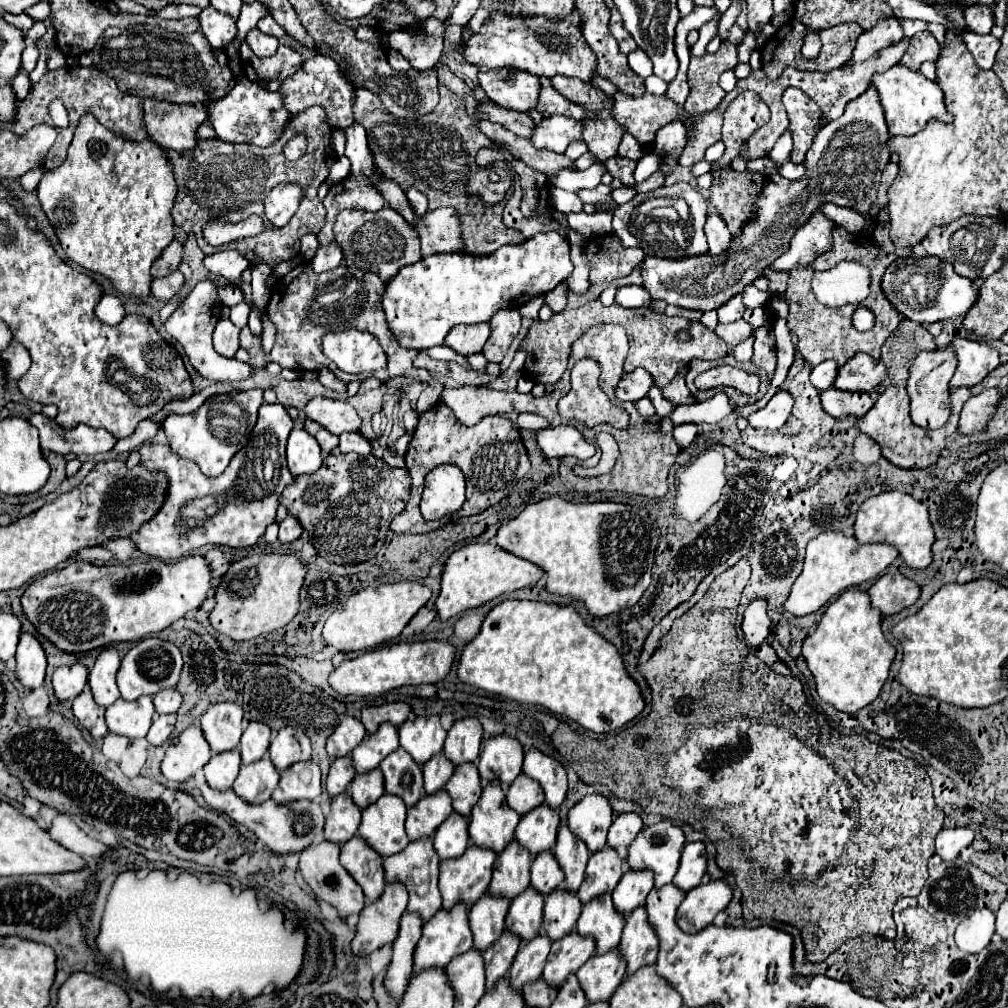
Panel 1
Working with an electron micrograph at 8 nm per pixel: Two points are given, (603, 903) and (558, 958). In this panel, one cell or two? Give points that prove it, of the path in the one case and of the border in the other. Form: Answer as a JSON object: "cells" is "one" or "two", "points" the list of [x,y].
{"cells":"two","points":[[576,932],[581,937],[592,937],[595,940],[596,954]]}

